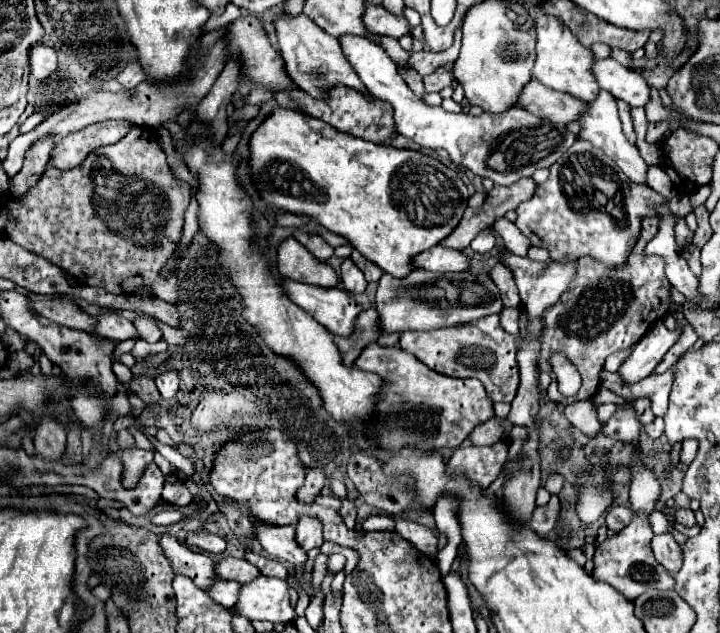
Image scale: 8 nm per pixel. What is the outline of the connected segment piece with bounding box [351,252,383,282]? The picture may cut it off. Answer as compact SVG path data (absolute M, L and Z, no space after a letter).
M353 252L353 254L351 254L351 260L357 262L357 266L361 268L361 272L365 274L365 280L367 280L367 282L377 282L377 280L381 278L383 272L381 272L373 262L367 262L359 252Z

